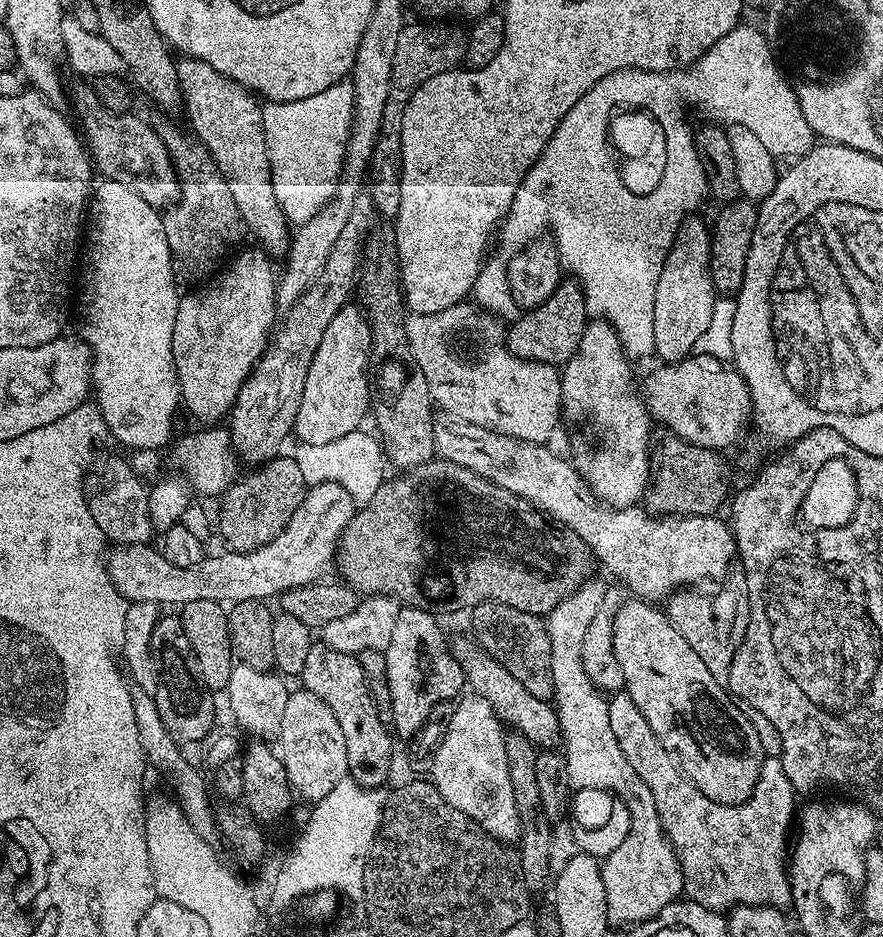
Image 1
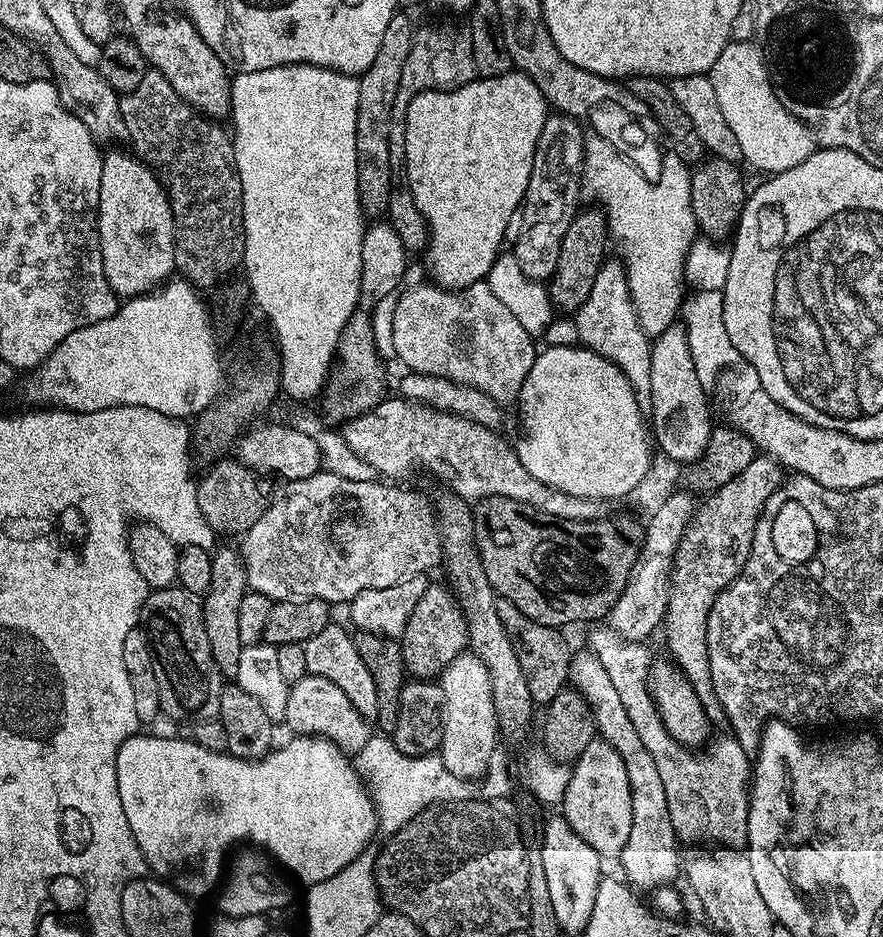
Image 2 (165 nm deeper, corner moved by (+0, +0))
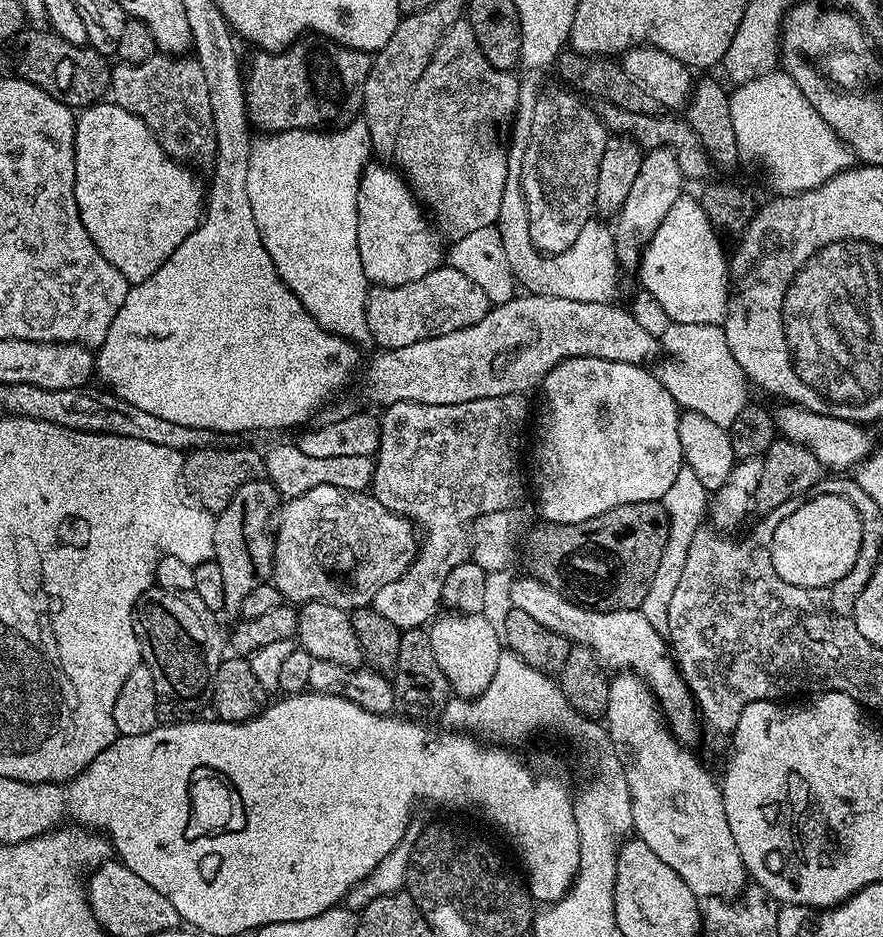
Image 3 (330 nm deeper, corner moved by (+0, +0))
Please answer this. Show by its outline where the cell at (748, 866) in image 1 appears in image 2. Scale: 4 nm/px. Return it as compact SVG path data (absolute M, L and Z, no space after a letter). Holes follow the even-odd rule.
M610 626L593 628L596 629L592 632L590 650L606 668L610 683L618 690L618 698L622 698L626 715L638 738L642 738L642 746L650 750L650 758L658 766L677 841L696 844L699 840L709 840L712 846L743 849L748 843L748 797L753 766L750 752L748 756L745 745L731 734L713 739L703 750L686 748L676 741L666 730L648 692L648 674L654 657L648 653L647 643L621 640Z

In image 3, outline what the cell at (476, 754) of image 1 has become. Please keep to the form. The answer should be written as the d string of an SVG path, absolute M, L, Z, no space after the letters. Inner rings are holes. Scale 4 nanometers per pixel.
M484 614L437 615L427 629L434 658L448 679L448 687L457 697L481 696L498 670L498 658L502 651L502 636Z

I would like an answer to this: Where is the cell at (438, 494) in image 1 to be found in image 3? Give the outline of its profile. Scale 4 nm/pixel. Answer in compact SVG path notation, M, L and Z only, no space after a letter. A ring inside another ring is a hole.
M647 500L637 504L614 506L598 518L586 518L581 524L540 525L528 536L528 545L523 545L522 560L528 563L527 571L535 580L558 590L567 600L581 604L584 608L597 608L600 612L635 612L642 606L650 582L657 573L662 550L666 547L668 516L661 501Z

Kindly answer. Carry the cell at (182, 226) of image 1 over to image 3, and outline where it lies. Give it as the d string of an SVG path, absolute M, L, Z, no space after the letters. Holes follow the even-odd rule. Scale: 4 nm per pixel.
M157 52L144 63L115 63L111 72L110 98L124 110L142 118L169 157L182 164L209 163L216 154L210 90L202 68L190 56Z

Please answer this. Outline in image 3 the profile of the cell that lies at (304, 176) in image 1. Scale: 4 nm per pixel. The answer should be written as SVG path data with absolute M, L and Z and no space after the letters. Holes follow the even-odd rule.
M362 118L349 120L347 124L337 127L335 130L274 132L261 135L255 141L246 170L246 195L250 198L250 210L254 210L254 222L258 222L258 234L262 246L266 246L282 282L286 282L286 286L295 294L298 302L302 302L302 306L306 306L306 310L316 319L318 326L322 326L335 336L341 336L343 340L352 341L357 346L373 343L366 322L366 298L370 281L362 270L362 258L358 254L358 186L360 185L360 175L364 173L365 167L369 163L371 147L370 130L366 130L366 122Z

